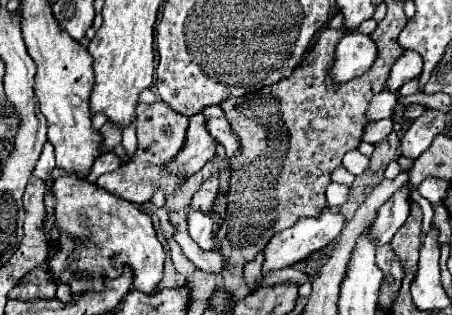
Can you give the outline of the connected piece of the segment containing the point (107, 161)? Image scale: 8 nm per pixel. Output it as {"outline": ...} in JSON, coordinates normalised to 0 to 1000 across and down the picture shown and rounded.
{"outline":[[[237,479],[237,486],[228,486],[228,492],[210,511],[210,524],[206,524],[206,537],[201,537],[201,549],[197,549],[192,575],[210,581],[210,575],[215,575],[215,562],[223,562],[228,549],[259,543],[268,524],[272,524],[272,505],[268,505],[268,498],[259,498],[250,479]]]}

